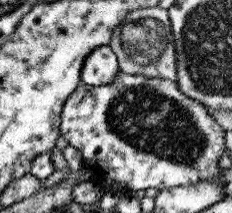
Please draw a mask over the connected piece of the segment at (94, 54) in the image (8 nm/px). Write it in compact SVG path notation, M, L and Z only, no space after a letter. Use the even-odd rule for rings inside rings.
M102 45L86 55L79 78L84 85L98 87L110 84L118 72L115 54L108 45Z

